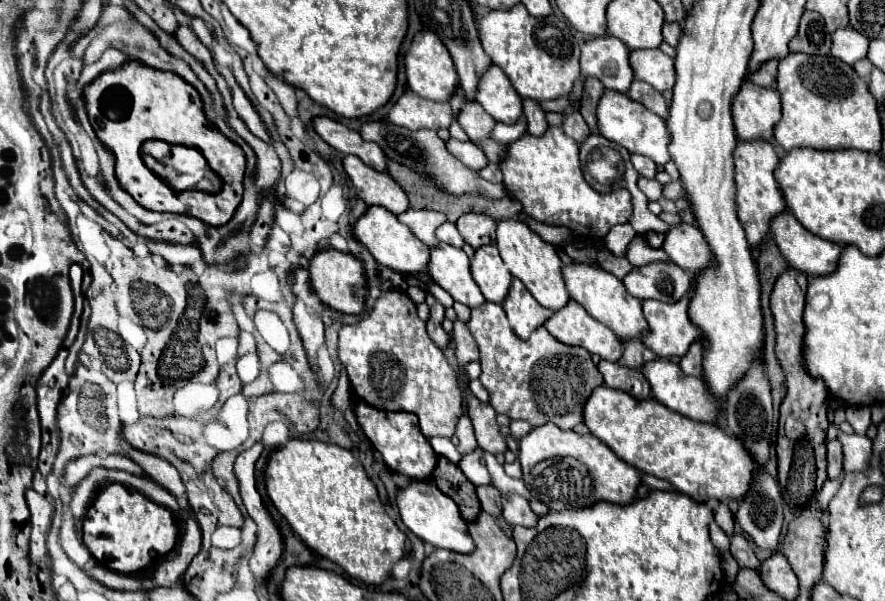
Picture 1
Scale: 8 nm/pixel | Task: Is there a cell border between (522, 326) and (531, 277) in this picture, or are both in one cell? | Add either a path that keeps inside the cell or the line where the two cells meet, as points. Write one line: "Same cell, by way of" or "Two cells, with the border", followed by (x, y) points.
Two cells, with the border (514, 278), (518, 278), (523, 282), (527, 290), (531, 292), (532, 297), (543, 308), (548, 308), (554, 313)

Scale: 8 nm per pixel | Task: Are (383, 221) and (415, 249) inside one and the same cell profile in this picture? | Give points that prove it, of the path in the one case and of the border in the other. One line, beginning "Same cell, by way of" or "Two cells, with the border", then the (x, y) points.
Same cell, by way of (386, 234)

